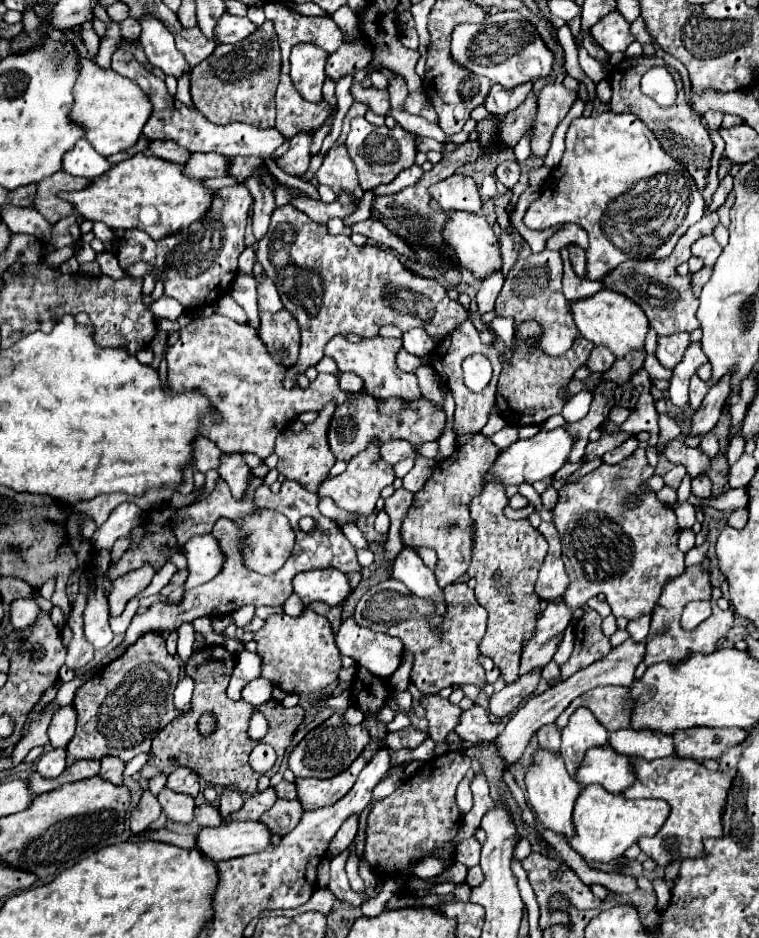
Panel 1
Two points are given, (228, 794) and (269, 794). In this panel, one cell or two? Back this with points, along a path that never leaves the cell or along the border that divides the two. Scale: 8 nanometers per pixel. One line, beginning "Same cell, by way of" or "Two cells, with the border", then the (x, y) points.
Two cells, with the border (224, 819), (227, 816), (230, 816), (233, 812), (239, 811), (241, 809), (241, 806), (243, 806), (244, 804), (245, 796)

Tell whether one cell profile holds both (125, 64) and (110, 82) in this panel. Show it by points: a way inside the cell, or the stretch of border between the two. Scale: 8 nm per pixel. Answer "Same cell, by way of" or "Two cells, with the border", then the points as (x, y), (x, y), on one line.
Two cells, with the border (111, 67), (117, 74), (136, 82), (151, 101), (152, 114), (143, 126), (142, 135)

